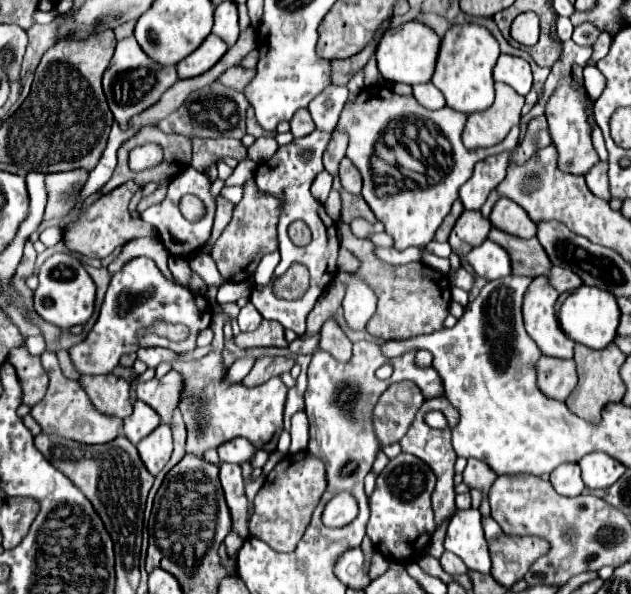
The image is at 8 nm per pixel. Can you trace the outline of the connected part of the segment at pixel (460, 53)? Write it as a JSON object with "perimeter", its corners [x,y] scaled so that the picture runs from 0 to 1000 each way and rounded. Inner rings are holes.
{"perimeter":[[[754,39],[716,42],[707,52],[707,59],[697,69],[697,86],[694,86],[685,140],[704,157],[707,177],[713,184],[745,194],[754,187],[767,187],[780,177],[783,170],[780,116],[786,109],[789,93],[792,93],[789,69],[764,42],[754,42]]]}

